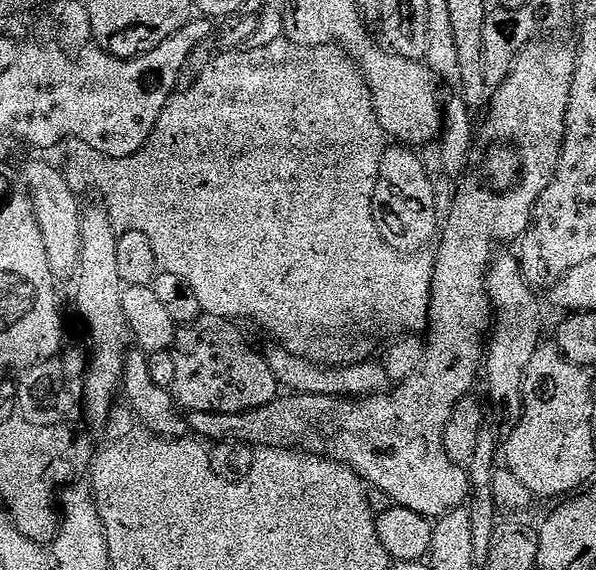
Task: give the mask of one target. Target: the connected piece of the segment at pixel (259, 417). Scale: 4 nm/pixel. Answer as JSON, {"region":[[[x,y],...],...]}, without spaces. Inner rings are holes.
{"region":[[[541,40],[521,53],[505,83],[492,91],[484,115],[485,127],[479,130],[481,159],[477,158],[475,162],[477,182],[471,183],[469,190],[463,191],[454,200],[449,223],[446,226],[444,223],[440,235],[441,248],[435,252],[433,300],[429,309],[425,364],[417,373],[394,385],[388,392],[371,394],[368,398],[328,398],[290,393],[288,396],[278,396],[271,404],[245,410],[241,414],[194,410],[187,418],[188,429],[192,433],[194,430],[198,439],[209,444],[222,442],[247,444],[267,450],[299,450],[302,454],[318,454],[320,458],[328,458],[331,462],[341,462],[344,466],[350,466],[357,477],[372,489],[387,492],[394,506],[419,512],[419,516],[430,520],[462,509],[471,498],[469,471],[447,456],[443,448],[443,428],[447,428],[447,420],[451,420],[455,404],[470,397],[472,390],[469,389],[476,384],[477,378],[479,382],[483,359],[487,354],[487,335],[494,317],[485,278],[501,248],[497,246],[504,242],[516,243],[524,238],[535,217],[539,196],[543,196],[557,171],[561,145],[565,143],[565,124],[569,120],[569,101],[576,71],[577,54],[574,47],[572,50],[564,46],[561,40]]]}

